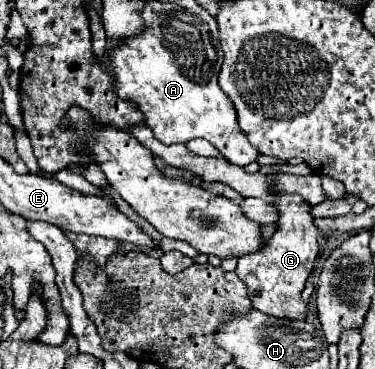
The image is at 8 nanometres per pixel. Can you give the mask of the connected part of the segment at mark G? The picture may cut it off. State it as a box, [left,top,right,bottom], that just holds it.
[236,194,322,320]

